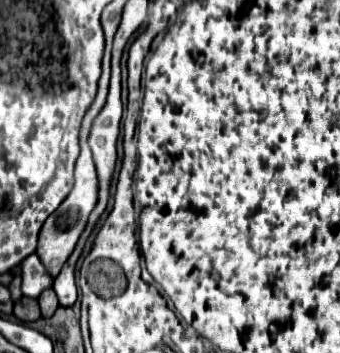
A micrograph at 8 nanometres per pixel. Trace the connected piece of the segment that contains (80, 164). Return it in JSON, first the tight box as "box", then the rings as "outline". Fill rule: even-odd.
{"box":[37,81,107,277],"outline":[[[99,81],[99,87],[97,87],[97,95],[95,95],[95,101],[91,103],[85,119],[83,119],[83,125],[79,131],[79,145],[80,154],[77,163],[75,163],[75,185],[71,189],[71,193],[67,195],[67,199],[57,207],[57,211],[53,211],[47,221],[43,223],[41,227],[41,233],[39,233],[39,245],[37,245],[37,255],[41,259],[41,263],[45,265],[45,269],[51,273],[51,277],[57,277],[63,263],[67,261],[67,257],[71,255],[81,231],[85,229],[85,223],[87,223],[87,217],[91,213],[91,209],[95,207],[97,203],[97,175],[95,175],[95,165],[93,165],[93,157],[91,157],[91,151],[89,151],[89,145],[87,145],[87,133],[89,133],[89,127],[91,127],[91,121],[93,117],[99,113],[99,109],[103,107],[105,103],[105,97],[107,97],[107,81]]]}

